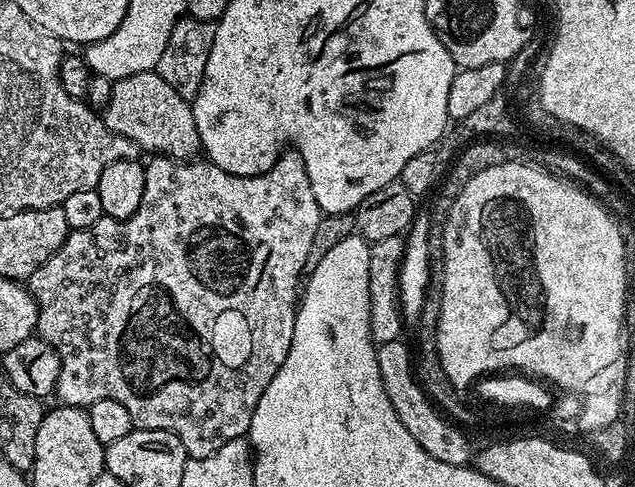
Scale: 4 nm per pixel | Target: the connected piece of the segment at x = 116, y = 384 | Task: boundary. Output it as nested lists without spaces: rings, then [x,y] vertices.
[[[283,151],[283,153],[278,156],[278,162],[274,164],[267,173],[262,173],[259,177],[231,177],[229,175],[198,177],[197,167],[189,160],[163,157],[161,155],[151,156],[149,160],[145,162],[146,178],[144,179],[144,199],[140,199],[140,207],[128,220],[117,221],[114,217],[103,215],[96,223],[92,223],[92,227],[71,231],[66,237],[66,242],[29,277],[28,288],[38,308],[38,328],[36,333],[37,336],[41,337],[42,340],[46,341],[58,352],[58,358],[62,366],[60,367],[60,375],[58,376],[56,397],[59,397],[57,400],[61,402],[61,404],[89,407],[92,403],[96,403],[105,397],[108,399],[116,399],[116,403],[124,403],[124,407],[128,407],[128,415],[133,419],[137,428],[163,429],[169,433],[175,433],[180,439],[180,443],[184,443],[187,458],[207,457],[215,453],[220,447],[224,447],[224,443],[228,443],[237,437],[246,437],[247,434],[249,434],[252,415],[256,411],[256,403],[260,403],[260,395],[264,395],[268,383],[272,383],[276,371],[280,371],[280,367],[292,347],[292,335],[294,334],[294,324],[296,323],[296,315],[298,314],[298,304],[300,301],[300,282],[303,280],[301,267],[304,266],[304,259],[307,258],[308,251],[311,250],[316,227],[319,226],[324,214],[321,207],[316,203],[316,195],[312,195],[312,183],[308,179],[308,171],[304,167],[302,156],[298,154],[297,151]]]

